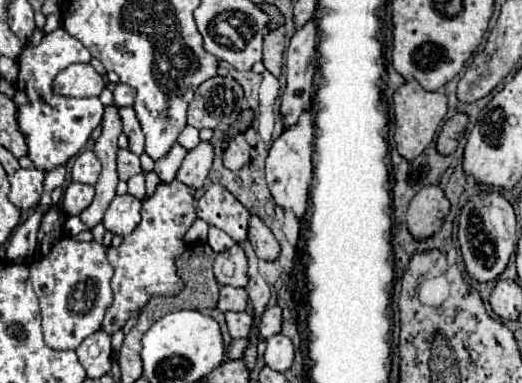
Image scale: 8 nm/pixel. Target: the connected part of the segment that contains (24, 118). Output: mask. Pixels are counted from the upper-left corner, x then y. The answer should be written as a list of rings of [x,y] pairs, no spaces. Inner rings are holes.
[[[65,29],[43,35],[41,43],[35,47],[25,47],[19,63],[17,89],[27,95],[27,103],[17,107],[17,123],[27,143],[27,155],[35,169],[47,173],[65,165],[91,137],[93,129],[101,123],[105,107],[98,97],[91,99],[71,99],[53,93],[55,75],[74,63],[89,63],[91,53],[83,47],[79,39],[69,35]]]

